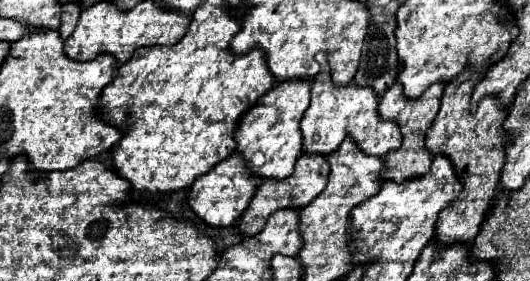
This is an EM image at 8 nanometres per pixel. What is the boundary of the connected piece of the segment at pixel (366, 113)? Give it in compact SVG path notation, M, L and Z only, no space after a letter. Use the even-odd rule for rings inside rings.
M326 54L316 56L322 66L322 72L318 74L318 84L312 86L312 102L302 118L302 136L304 136L304 152L318 152L318 154L330 154L334 152L340 142L344 140L344 134L352 134L356 144L362 148L362 152L370 156L386 156L390 150L400 148L402 144L402 132L394 120L384 120L378 112L378 96L370 86L336 86L332 82L330 64Z

